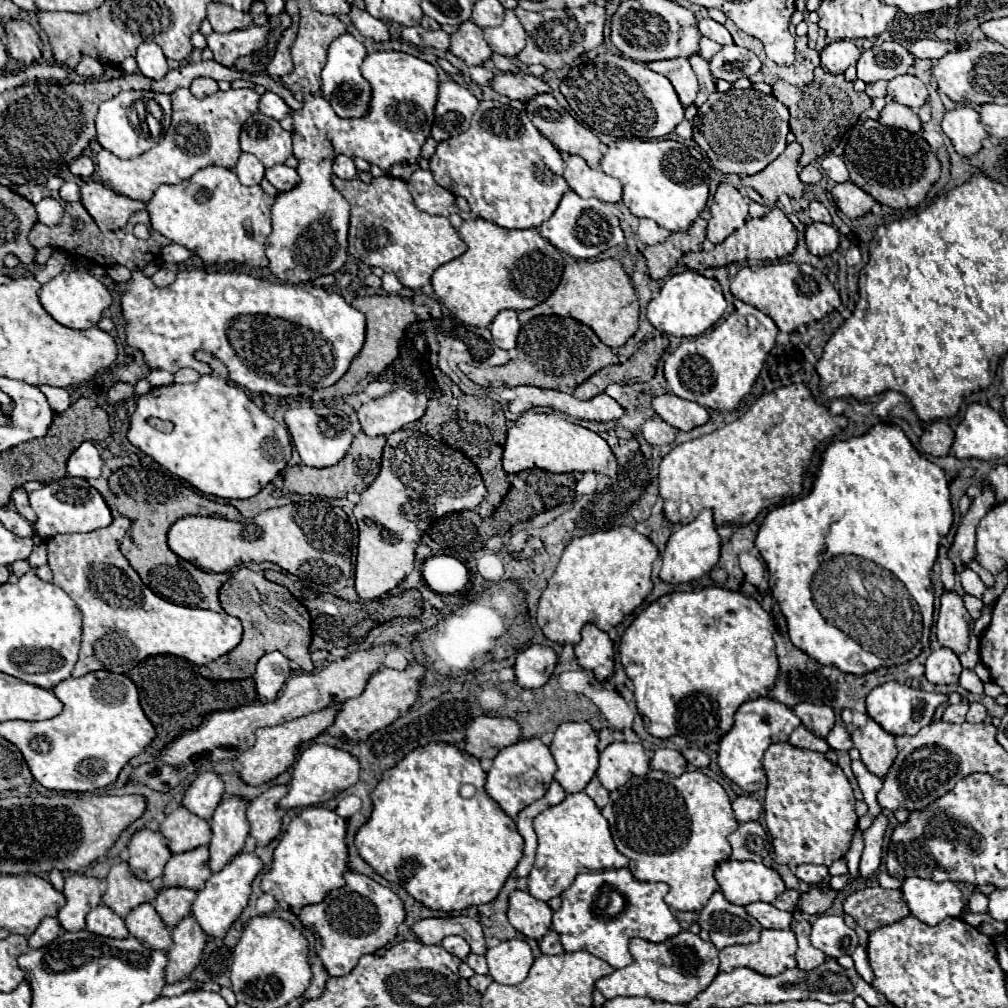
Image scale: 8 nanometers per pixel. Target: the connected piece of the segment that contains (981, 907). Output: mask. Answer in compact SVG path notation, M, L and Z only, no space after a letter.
M974 892L962 912L974 912L976 914L976 912L986 912L986 908L988 908L988 896Z

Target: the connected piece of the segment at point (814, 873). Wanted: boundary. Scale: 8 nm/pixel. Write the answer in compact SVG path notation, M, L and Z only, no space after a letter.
M802 864L802 866L798 866L798 870L796 870L796 878L802 880L802 882L806 882L806 884L810 884L810 886L818 884L824 876L828 876L828 868L826 868L826 866Z

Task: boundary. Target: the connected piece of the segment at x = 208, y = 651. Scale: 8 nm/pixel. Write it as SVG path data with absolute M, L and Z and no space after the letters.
M118 516L108 528L88 534L58 534L46 542L48 564L54 574L52 584L60 586L82 610L82 648L72 676L84 676L94 670L126 674L146 656L156 654L180 656L202 666L234 650L242 640L238 618L226 612L176 606L142 584L120 552L120 540L128 528L130 520Z

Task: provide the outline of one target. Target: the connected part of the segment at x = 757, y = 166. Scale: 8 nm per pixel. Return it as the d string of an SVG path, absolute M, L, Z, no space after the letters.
M730 90L714 92L698 108L694 124L694 142L706 152L712 166L724 174L750 176L764 170L786 148L788 108L774 96L766 96L758 90Z

